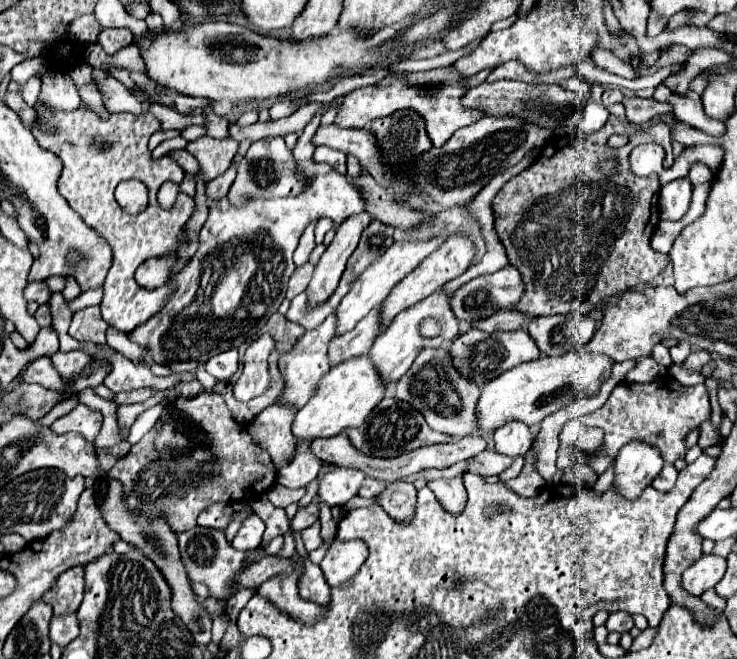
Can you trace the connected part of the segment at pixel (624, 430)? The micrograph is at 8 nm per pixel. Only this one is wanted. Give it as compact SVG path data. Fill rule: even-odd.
M658 376L648 384L620 382L612 390L606 404L593 413L594 423L600 430L604 430L604 440L600 446L602 450L594 450L586 456L586 464L596 474L606 472L612 460L616 458L618 450L632 440L656 446L666 462L676 462L678 458L684 458L684 438L688 436L688 432L692 432L698 426L698 422L706 420L708 414L710 402L704 384L682 386L672 376Z

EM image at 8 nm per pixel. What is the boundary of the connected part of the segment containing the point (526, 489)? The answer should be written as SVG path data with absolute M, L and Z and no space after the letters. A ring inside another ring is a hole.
M530 448L524 454L524 468L522 468L520 476L514 478L510 484L506 484L510 490L514 490L516 494L520 494L524 498L532 498L544 488L544 480L536 470L534 462L536 462L536 452Z

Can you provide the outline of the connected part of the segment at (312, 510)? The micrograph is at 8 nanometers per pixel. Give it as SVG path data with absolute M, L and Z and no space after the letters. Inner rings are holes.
M312 502L310 506L306 506L306 508L300 508L300 510L298 510L296 518L292 520L292 528L294 528L296 532L302 532L302 530L310 528L310 526L318 520L318 516L320 516L318 504L314 504L314 502Z

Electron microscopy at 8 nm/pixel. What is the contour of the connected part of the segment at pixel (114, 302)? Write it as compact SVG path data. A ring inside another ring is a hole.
M36 102L34 104L34 110L36 110L36 122L32 124L32 134L34 138L38 140L40 148L42 150L48 150L48 152L54 152L60 162L62 162L62 174L58 178L58 192L66 198L66 202L70 204L70 208L74 208L76 214L80 214L80 218L90 226L94 228L102 238L106 238L106 242L110 242L112 250L114 250L114 264L106 276L106 286L104 286L104 300L102 300L102 312L104 312L104 320L124 332L124 334L130 334L132 330L136 330L140 324L144 324L148 318L152 318L154 314L158 314L164 304L168 302L170 294L174 292L174 276L192 260L192 256L196 254L198 250L198 242L188 242L186 240L186 234L184 234L184 228L186 228L186 222L190 220L190 216L194 214L196 206L194 206L194 200L188 198L186 194L178 192L178 198L174 202L174 206L170 210L164 210L160 208L158 200L156 200L156 194L158 194L158 188L166 182L166 180L172 180L174 184L180 184L182 178L184 178L184 170L178 166L176 160L172 160L170 156L164 156L160 160L152 160L152 154L148 150L148 140L154 132L160 130L160 120L150 112L150 110L142 110L140 116L136 114L130 114L130 112L118 112L118 114L110 114L108 120L102 120L98 116L98 112L94 112L92 108L86 108L86 106L80 106L72 112L60 112L60 110L54 110L46 104L40 104ZM122 180L140 180L142 184L146 184L148 188L148 208L142 212L142 214L126 214L118 202L114 200L114 190L116 186L122 182ZM168 254L176 254L178 258L178 264L176 268L172 270L172 274L168 276L168 280L164 282L164 286L156 288L156 290L146 290L146 288L140 288L134 280L134 272L136 268L148 260L148 258L162 258L162 256L168 256Z

